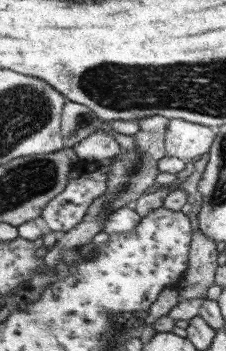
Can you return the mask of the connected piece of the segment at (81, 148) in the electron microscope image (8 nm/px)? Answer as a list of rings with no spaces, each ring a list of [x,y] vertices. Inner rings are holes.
[[[107,128],[85,135],[70,148],[77,154],[79,161],[86,162],[107,162],[122,152],[118,142],[109,135]]]

